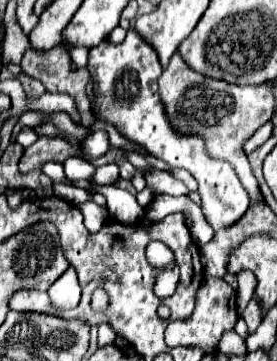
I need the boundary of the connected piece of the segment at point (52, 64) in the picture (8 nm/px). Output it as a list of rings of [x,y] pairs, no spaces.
[[[61,45],[43,55],[37,55],[33,49],[29,49],[21,59],[21,69],[31,77],[41,79],[47,91],[75,97],[83,126],[89,128],[96,122],[85,92],[90,73],[87,68],[71,70],[73,61],[67,47]]]

